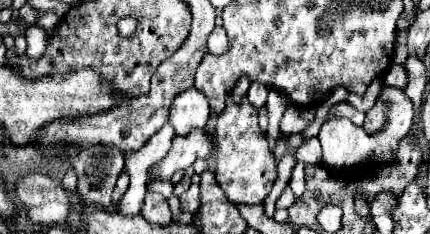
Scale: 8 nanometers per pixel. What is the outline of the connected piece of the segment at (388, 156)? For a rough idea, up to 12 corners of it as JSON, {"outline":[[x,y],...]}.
{"outline":[[384,87],[390,115],[368,135],[348,119],[324,121],[318,139],[328,169],[396,161],[414,109],[402,89]]}

